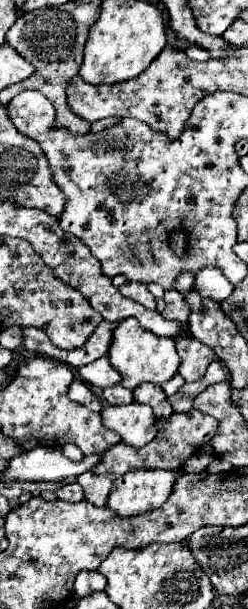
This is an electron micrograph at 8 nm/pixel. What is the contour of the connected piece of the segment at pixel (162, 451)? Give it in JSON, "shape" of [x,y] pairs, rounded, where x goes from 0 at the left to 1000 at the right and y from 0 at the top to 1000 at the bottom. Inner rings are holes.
{"shape":[[[774,672],[758,678],[702,678],[685,685],[685,691],[661,695],[661,704],[637,708],[629,721],[565,737],[524,734],[508,727],[452,731],[452,737],[435,737],[411,747],[403,764],[387,764],[387,770],[363,770],[355,777],[331,777],[315,783],[315,793],[339,803],[347,823],[379,826],[387,833],[427,829],[452,793],[532,770],[726,770],[815,731],[847,727],[847,721],[871,714],[871,708],[879,708],[879,691],[863,685]]]}

